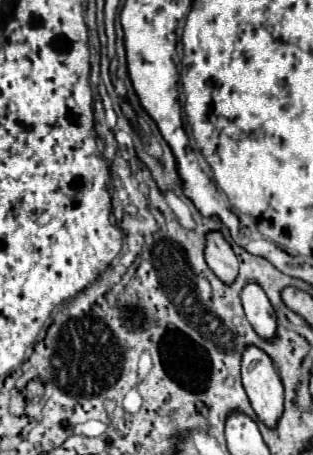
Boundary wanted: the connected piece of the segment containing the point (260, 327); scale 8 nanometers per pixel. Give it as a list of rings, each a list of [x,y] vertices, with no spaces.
[[[247,283],[241,289],[241,303],[247,313],[249,323],[261,337],[273,337],[275,335],[275,311],[265,295],[265,291],[257,283]]]

